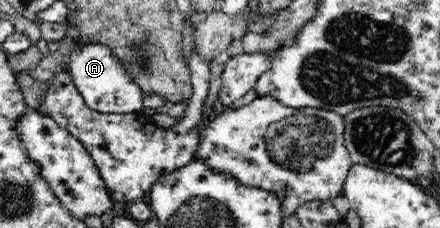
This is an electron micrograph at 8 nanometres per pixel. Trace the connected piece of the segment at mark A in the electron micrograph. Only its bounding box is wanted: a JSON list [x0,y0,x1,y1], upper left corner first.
[68,42,146,113]

